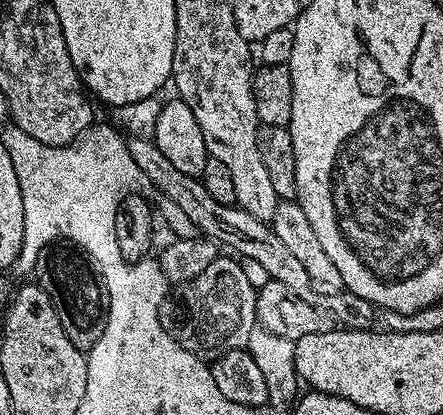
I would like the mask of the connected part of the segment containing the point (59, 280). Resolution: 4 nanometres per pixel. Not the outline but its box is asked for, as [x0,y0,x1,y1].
[32,241,110,352]

